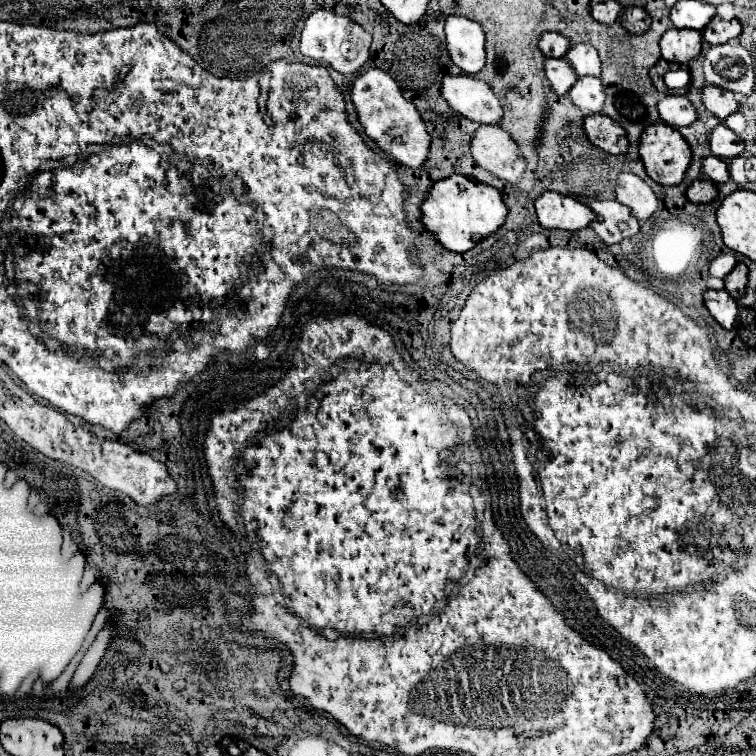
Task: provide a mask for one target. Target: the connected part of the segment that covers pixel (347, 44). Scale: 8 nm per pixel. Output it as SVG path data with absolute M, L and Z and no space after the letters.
M316 10L308 16L304 24L302 38L300 38L300 52L312 60L330 64L340 74L354 74L366 64L370 42L372 42L372 36L350 18L328 10Z

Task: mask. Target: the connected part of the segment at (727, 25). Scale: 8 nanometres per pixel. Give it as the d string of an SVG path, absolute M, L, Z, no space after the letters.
M714 16L708 26L702 30L702 38L708 42L708 44L726 44L730 38L738 38L742 32L742 26L740 22L734 18L734 20L722 20L718 16Z

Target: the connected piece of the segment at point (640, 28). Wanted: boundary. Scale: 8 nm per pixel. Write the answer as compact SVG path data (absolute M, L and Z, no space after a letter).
M630 6L630 8L622 10L620 24L624 30L628 30L632 34L640 34L640 32L646 32L650 28L650 16L644 8Z

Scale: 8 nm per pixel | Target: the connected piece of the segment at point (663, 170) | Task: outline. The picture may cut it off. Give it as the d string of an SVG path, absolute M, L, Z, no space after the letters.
M652 124L640 136L638 148L646 174L658 184L680 184L690 166L690 146L676 128Z

